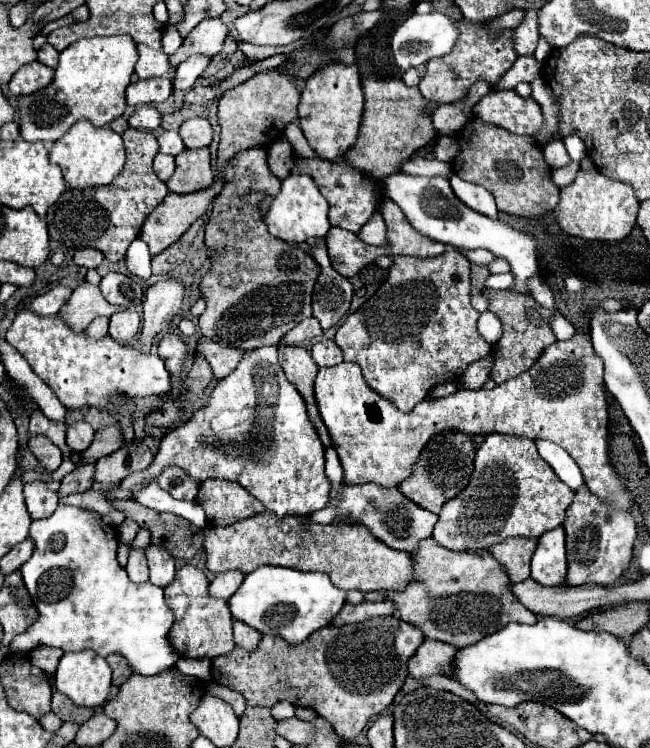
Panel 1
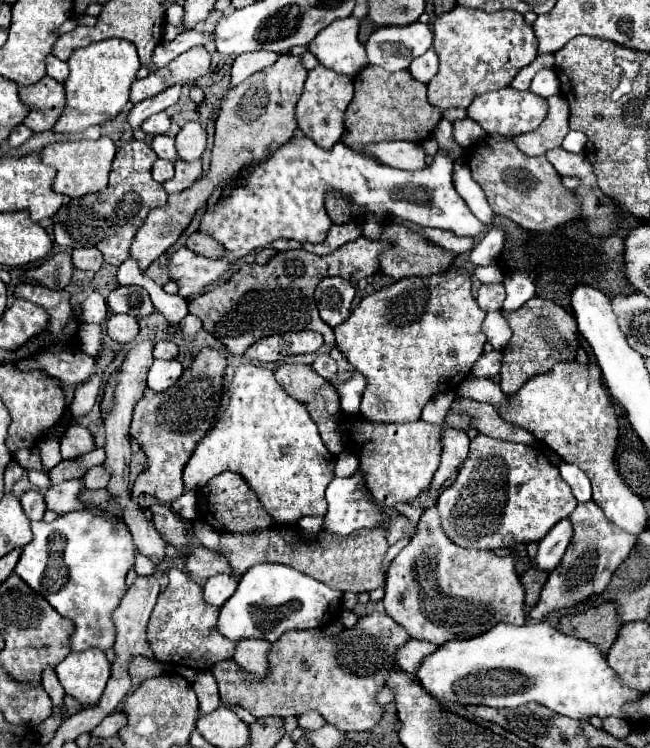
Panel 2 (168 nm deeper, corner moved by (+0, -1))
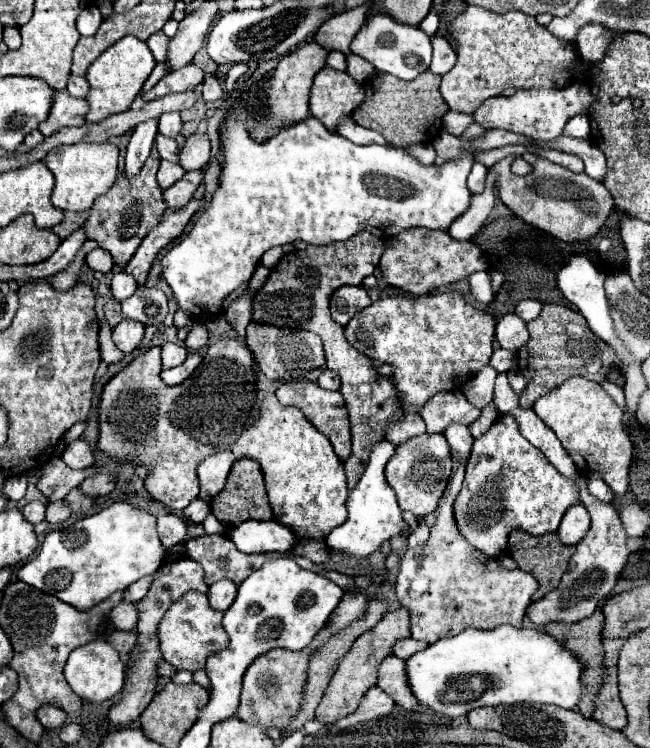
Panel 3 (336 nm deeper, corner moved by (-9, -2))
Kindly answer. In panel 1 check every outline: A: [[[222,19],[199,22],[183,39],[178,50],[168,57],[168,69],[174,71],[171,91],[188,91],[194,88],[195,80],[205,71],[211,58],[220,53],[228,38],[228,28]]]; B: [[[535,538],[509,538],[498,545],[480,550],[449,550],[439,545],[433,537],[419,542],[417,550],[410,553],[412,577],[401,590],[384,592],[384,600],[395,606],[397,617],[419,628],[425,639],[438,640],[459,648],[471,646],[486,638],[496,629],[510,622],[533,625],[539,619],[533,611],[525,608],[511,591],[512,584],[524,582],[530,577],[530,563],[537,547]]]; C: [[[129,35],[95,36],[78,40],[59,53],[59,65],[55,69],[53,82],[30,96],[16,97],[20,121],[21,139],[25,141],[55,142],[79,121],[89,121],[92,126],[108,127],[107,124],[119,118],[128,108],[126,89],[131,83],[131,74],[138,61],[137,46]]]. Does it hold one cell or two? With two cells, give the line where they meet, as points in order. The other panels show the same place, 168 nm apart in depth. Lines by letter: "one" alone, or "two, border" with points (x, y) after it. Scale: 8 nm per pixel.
A: two, border (210, 59), (199, 54), (191, 55), (176, 68), (176, 71)
B: two, border (486, 550), (503, 566), (512, 583)
C: one

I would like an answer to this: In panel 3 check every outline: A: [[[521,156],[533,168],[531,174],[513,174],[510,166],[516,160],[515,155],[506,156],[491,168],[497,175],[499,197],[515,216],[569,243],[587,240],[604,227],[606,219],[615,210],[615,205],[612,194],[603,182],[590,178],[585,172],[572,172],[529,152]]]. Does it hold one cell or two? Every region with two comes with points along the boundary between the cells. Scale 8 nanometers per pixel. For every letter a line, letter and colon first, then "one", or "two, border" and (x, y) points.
A: one

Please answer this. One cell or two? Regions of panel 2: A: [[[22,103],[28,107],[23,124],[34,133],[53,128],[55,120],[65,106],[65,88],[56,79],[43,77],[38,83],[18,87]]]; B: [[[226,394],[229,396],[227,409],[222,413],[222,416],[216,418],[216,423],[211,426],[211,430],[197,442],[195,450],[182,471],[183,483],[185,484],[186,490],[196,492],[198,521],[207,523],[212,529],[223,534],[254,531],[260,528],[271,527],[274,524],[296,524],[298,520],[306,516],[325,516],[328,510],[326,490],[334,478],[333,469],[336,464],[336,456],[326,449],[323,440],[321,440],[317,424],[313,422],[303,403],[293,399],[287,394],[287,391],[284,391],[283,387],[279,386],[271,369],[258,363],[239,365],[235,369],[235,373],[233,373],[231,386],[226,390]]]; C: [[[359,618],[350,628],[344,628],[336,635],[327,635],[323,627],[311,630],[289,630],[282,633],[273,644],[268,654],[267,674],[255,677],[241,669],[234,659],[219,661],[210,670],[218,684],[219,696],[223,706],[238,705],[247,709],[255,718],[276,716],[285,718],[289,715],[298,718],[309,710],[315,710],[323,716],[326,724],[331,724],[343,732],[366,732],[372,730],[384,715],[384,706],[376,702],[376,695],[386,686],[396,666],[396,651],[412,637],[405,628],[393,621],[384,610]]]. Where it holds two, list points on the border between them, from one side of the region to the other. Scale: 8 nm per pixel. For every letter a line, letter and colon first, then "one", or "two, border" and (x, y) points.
A: one
B: two, border (196, 492), (216, 474), (223, 471), (236, 472), (245, 480), (274, 523)
C: one

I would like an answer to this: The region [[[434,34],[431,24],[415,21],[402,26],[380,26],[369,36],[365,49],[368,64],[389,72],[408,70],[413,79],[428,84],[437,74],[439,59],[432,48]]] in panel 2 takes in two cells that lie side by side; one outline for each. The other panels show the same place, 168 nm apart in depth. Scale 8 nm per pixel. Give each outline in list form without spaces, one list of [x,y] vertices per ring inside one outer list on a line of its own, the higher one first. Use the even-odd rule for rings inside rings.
[[[421,21],[402,26],[380,26],[365,45],[368,64],[389,72],[408,70],[413,59],[432,48],[433,38],[431,24]]]
[[[429,48],[421,57],[413,59],[411,66],[408,68],[408,73],[413,76],[413,79],[428,84],[431,78],[437,74],[438,66],[438,56],[433,48]]]

